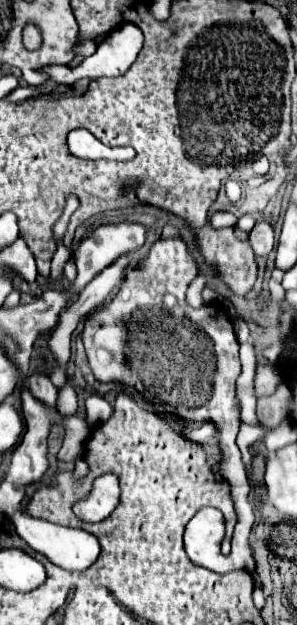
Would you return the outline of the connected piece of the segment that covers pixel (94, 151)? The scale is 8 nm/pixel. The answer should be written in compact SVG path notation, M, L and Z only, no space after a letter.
M85 128L71 130L69 136L67 136L67 144L69 144L69 152L75 158L83 158L83 160L99 160L99 158L133 160L133 156L135 156L133 148L119 148L119 146L111 148L111 146L105 146L101 140L97 140Z

